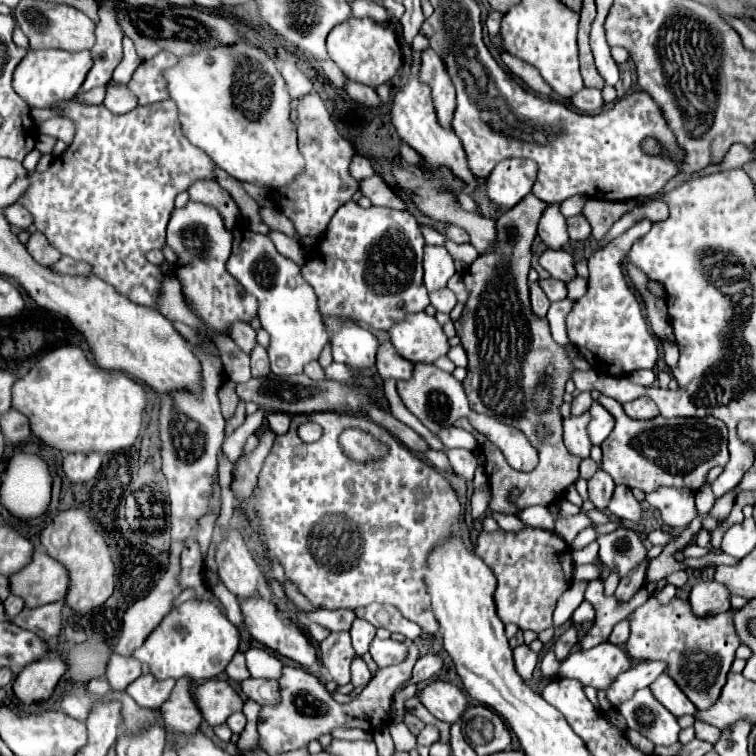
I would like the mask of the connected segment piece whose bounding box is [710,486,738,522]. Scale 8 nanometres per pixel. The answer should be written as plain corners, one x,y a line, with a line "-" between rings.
736,486
736,488
732,488
730,492
726,492
724,496
716,498
716,502
714,502
714,506
712,506
710,514
712,514
718,522
720,522
720,520
724,520
724,518
730,514
732,504
734,504
734,498
736,498
736,490
738,490
738,486

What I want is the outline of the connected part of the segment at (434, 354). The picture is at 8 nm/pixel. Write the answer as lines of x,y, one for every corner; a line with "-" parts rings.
418,312
390,330
390,340
398,354
410,362
434,362
448,354
450,344
434,316

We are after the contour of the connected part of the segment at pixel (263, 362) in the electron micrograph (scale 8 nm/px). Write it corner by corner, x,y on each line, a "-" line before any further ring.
256,346
254,354
250,354
250,358
252,358
252,376
268,376
272,372
268,354
262,346

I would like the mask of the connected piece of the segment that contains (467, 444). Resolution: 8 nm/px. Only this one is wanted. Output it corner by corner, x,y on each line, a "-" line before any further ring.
448,426
444,430
440,430
436,434
440,438
440,442
446,446
446,448
466,448
466,450
476,450
478,442
476,438
466,432
466,430
460,430
460,428
454,428
454,426

